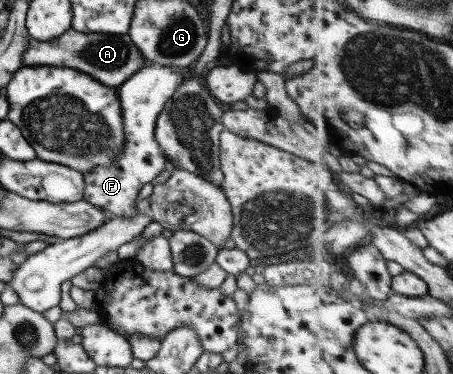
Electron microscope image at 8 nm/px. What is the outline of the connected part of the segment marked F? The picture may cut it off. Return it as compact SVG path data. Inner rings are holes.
M153 64L143 67L133 73L127 81L117 87L120 96L121 111L123 113L123 129L126 144L117 160L111 166L95 166L93 170L83 172L85 193L83 200L103 210L109 210L115 216L135 216L137 214L136 199L139 190L145 183L151 183L155 177L165 171L168 159L163 148L155 140L154 131L159 112L167 100L183 82L182 68L173 65Z

